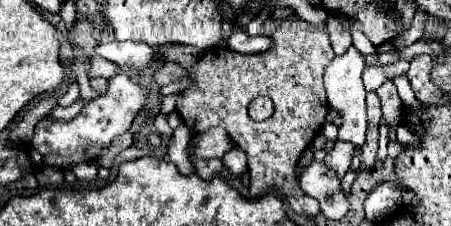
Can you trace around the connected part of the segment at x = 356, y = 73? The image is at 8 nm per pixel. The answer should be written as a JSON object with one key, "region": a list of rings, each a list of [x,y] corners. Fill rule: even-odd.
{"region":[[[348,48],[346,54],[336,56],[324,70],[324,88],[328,96],[328,106],[338,110],[342,114],[342,126],[338,140],[340,142],[352,142],[356,146],[362,146],[366,142],[366,90],[362,86],[362,68],[364,68],[364,56],[356,48]]]}

